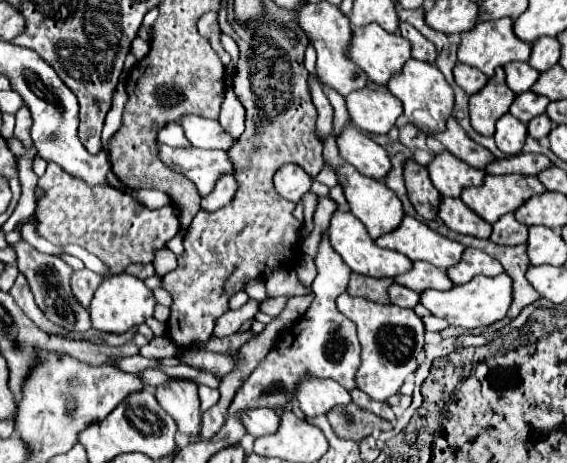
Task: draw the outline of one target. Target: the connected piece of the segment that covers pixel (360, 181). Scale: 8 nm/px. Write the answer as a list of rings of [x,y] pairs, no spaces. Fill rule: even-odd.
[[[329,136],[325,142],[323,142],[323,158],[325,162],[337,172],[337,178],[339,178],[339,184],[343,186],[343,192],[345,192],[345,198],[349,202],[349,208],[351,208],[351,214],[357,216],[363,226],[367,228],[369,236],[375,240],[377,236],[383,236],[391,230],[395,230],[399,226],[399,222],[403,220],[405,212],[403,212],[403,206],[401,206],[401,200],[395,196],[395,192],[391,192],[391,188],[387,188],[381,180],[375,180],[375,178],[367,178],[363,176],[361,172],[357,172],[351,164],[347,164],[345,160],[341,160],[339,152],[335,150],[335,138]]]

